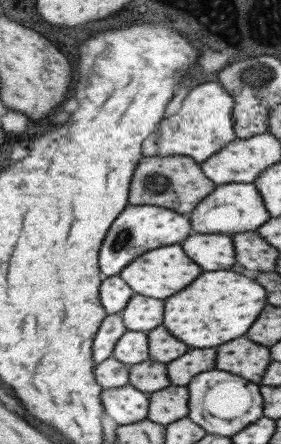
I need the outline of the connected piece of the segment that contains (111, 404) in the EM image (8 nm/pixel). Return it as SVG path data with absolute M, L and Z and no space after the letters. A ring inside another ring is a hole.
M129 383L122 387L101 389L99 396L106 415L117 425L146 419L148 393L138 391Z

